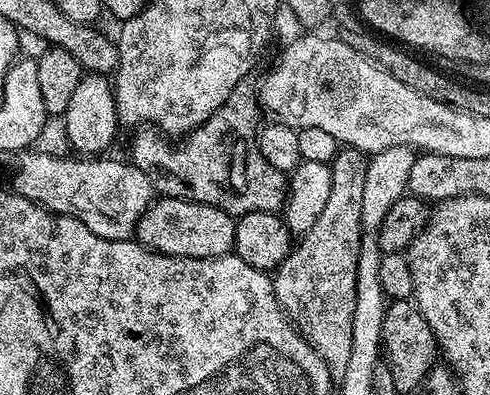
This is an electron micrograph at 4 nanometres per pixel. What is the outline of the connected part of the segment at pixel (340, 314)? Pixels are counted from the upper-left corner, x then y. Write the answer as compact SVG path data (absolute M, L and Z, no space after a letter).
M356 147L338 150L333 158L333 184L331 195L323 205L323 213L311 225L311 229L300 236L299 242L290 250L289 256L281 262L272 276L273 292L279 305L285 310L289 322L300 331L319 353L330 372L344 372L347 360L351 358L351 321L355 321L355 285L357 284L357 262L361 247L361 202L363 201L363 177L366 156Z

